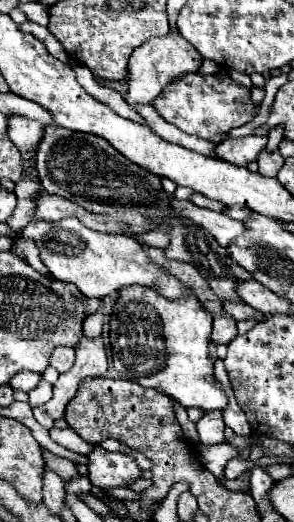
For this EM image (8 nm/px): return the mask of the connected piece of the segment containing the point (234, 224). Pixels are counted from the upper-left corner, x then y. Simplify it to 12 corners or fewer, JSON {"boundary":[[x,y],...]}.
{"boundary":[[174,199],[176,215],[208,229],[222,247],[246,233],[244,221]]}

